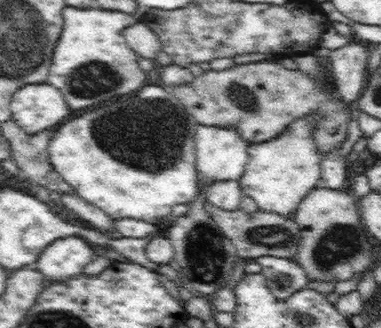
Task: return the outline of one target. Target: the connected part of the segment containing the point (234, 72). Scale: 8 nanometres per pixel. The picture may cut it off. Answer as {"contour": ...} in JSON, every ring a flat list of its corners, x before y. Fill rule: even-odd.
{"contour":[[264,60,261,62,237,64,234,68,215,71,209,68,190,81,190,84,167,88,174,93,175,98,183,104,197,120,198,124,215,125,215,127,235,127,236,131,248,143,261,143,263,140,278,137,291,125,295,119,316,115,316,126,312,131,312,139,315,139,316,147,321,153,330,150,333,145,341,143,345,139,345,127,349,123,349,113,347,113,347,103,339,103,329,99,327,93,321,93,321,89,313,83,313,77,303,73,299,68,287,69,274,60]]}

